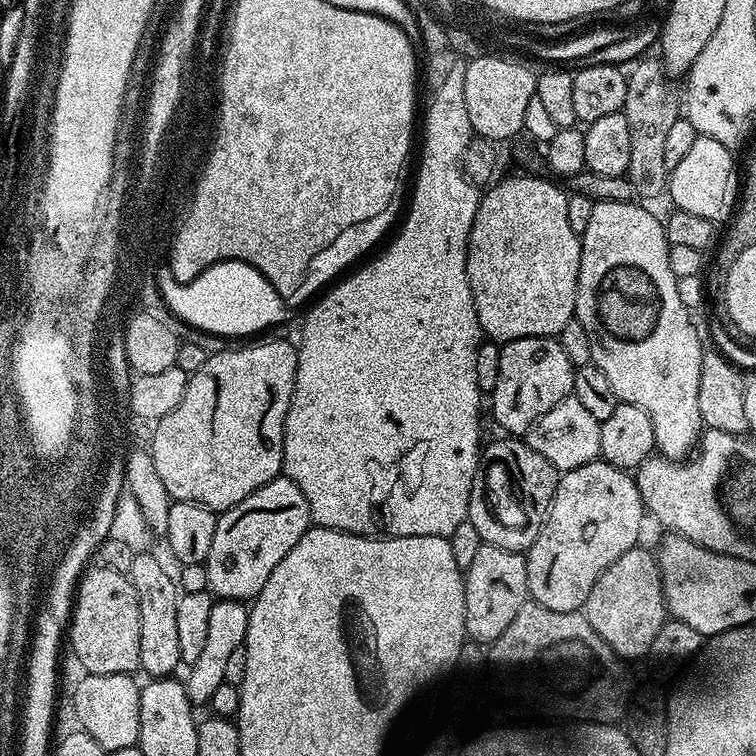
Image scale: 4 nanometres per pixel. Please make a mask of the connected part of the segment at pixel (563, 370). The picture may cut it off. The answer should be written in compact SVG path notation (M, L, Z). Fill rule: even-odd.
M531 336L507 341L500 349L497 384L491 390L492 416L508 434L524 434L550 406L572 395L574 366L566 358L559 339Z

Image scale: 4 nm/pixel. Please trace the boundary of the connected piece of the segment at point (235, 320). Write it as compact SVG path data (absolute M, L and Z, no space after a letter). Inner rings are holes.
M224 260L187 282L176 280L172 272L164 270L159 273L158 285L160 295L173 315L185 324L227 338L248 336L271 324L280 324L290 310L285 297L270 286L266 277L240 260Z

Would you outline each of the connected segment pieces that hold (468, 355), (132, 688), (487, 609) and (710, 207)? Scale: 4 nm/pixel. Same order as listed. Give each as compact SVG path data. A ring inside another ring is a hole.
M460 64L452 68L452 76L448 76L448 84L440 88L440 96L436 96L436 104L426 104L422 112L422 120L423 116L424 145L420 148L420 169L416 172L416 185L412 188L412 205L409 208L407 205L406 215L403 217L404 225L402 220L399 225L400 233L392 241L391 239L387 241L388 249L377 260L372 260L369 264L361 263L355 269L357 272L353 276L345 275L339 282L333 283L311 305L313 308L309 310L308 317L300 328L300 340L298 339L296 349L294 394L284 423L282 472L288 479L295 482L298 490L302 490L308 503L311 523L322 528L333 528L339 532L353 532L359 536L450 537L458 524L468 519L470 490L473 482L478 478L479 472L476 471L479 470L480 464L482 465L482 443L480 444L482 391L478 386L476 363L482 343L482 333L478 314L474 310L474 294L470 290L466 270L468 239L470 230L474 226L474 214L478 214L482 192L468 179L463 166L466 146L474 138L470 126L470 114L466 114L466 68L460 68Z
M123 672L122 674L84 674L77 682L76 689L72 692L72 708L76 711L76 720L79 727L98 746L102 746L105 753L114 754L123 748L135 748L140 742L140 689L141 685L136 684L136 676Z
M481 543L474 560L464 572L464 593L465 633L481 645L491 645L516 621L518 610L529 599L527 559L521 553L511 552L502 546Z
M697 135L694 146L682 157L678 166L670 169L668 177L667 195L672 195L673 205L676 208L686 210L690 214L698 214L698 218L706 218L713 222L727 221L735 213L738 207L738 197L742 191L742 180L738 175L738 160L734 157L733 149L722 146L722 142L714 142L714 138L706 138Z

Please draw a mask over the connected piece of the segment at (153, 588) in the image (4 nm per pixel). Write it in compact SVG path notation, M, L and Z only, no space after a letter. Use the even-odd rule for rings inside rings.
M140 552L135 553L131 560L131 570L128 573L129 580L131 584L134 586L135 593L138 594L139 598L139 662L140 668L142 672L146 672L146 676L153 679L165 679L170 675L173 675L173 672L177 666L181 665L181 651L178 647L178 620L177 620L177 602L180 597L180 591L175 580L175 577L172 577L168 574L167 570L164 568L163 564L152 554L148 554L146 552L140 554Z

